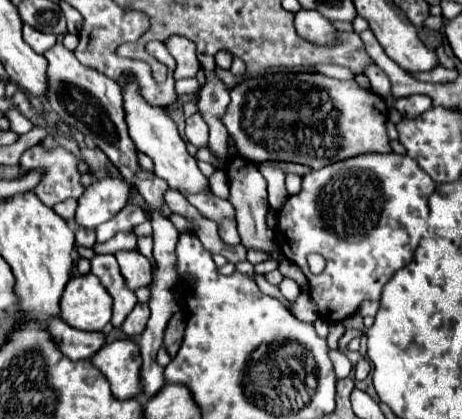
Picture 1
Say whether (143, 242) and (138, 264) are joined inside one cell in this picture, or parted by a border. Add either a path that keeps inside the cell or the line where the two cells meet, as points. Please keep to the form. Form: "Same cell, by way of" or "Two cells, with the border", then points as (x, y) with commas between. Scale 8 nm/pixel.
Two cells, with the border (137, 249), (144, 256), (147, 256), (149, 260), (151, 260), (152, 270)

